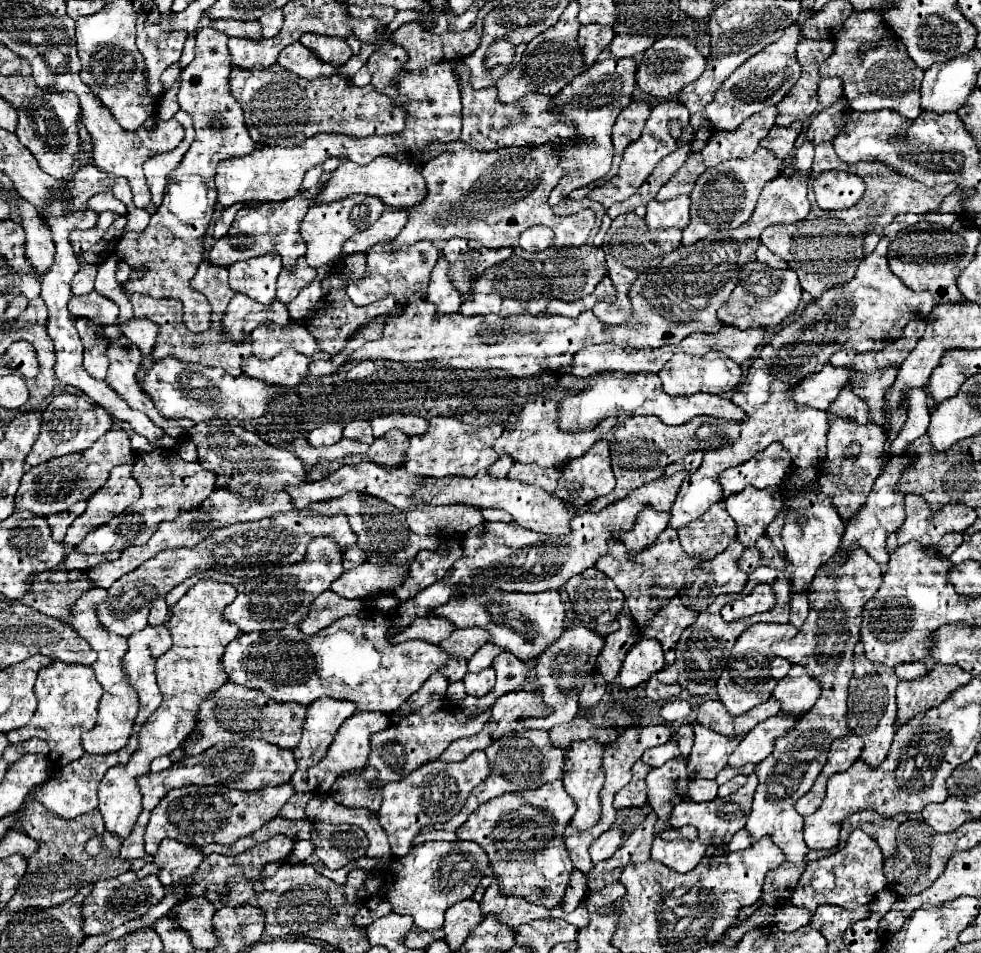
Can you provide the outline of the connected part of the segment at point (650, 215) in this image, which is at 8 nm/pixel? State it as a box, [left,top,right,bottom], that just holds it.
[646,195,690,229]

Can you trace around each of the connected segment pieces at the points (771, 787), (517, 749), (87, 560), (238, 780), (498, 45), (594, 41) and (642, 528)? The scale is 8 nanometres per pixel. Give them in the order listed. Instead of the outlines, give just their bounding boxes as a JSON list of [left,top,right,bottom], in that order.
[[740,587,878,921],[434,729,566,831],[64,551,121,571],[120,739,296,861],[486,39,514,67],[578,23,614,65],[622,505,670,551]]

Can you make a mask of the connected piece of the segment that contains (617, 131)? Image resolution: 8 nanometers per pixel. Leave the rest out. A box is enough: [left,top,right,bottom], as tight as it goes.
[603,101,652,181]

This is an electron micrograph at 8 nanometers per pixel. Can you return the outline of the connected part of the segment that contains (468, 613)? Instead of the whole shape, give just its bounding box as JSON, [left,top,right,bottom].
[434,589,566,663]

